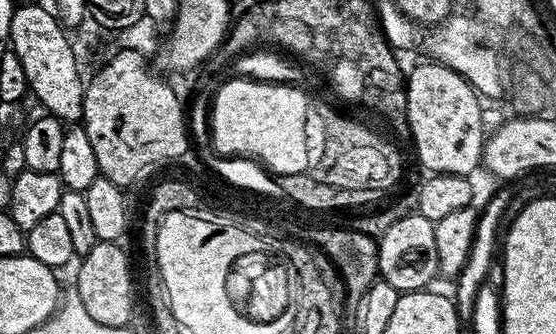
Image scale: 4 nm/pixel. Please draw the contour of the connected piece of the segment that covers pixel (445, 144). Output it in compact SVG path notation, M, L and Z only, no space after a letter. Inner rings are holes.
M436 61L424 62L407 75L407 109L409 110L407 131L413 134L413 147L417 150L417 159L429 173L472 176L474 174L472 171L482 166L487 138L485 123L481 120L480 101L482 100L464 75L455 73Z

